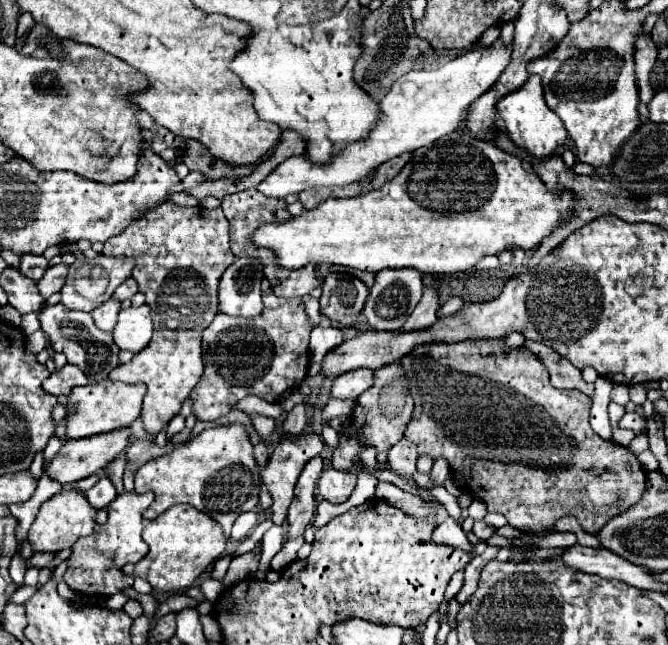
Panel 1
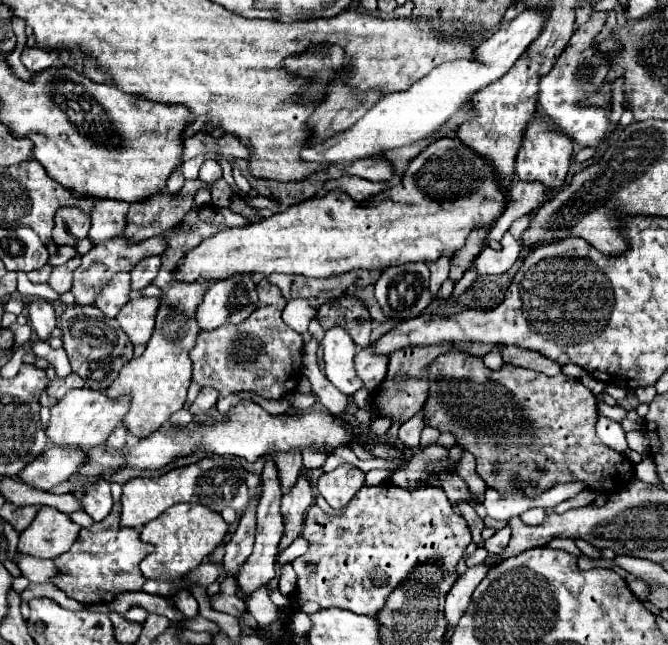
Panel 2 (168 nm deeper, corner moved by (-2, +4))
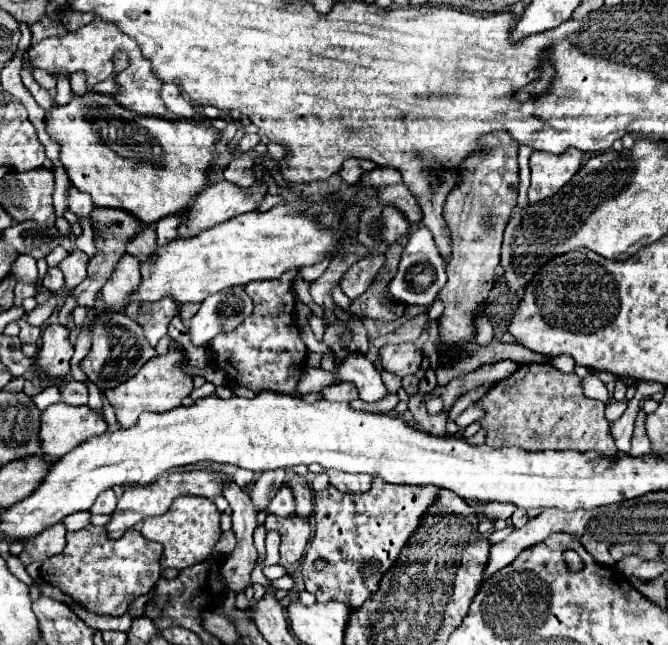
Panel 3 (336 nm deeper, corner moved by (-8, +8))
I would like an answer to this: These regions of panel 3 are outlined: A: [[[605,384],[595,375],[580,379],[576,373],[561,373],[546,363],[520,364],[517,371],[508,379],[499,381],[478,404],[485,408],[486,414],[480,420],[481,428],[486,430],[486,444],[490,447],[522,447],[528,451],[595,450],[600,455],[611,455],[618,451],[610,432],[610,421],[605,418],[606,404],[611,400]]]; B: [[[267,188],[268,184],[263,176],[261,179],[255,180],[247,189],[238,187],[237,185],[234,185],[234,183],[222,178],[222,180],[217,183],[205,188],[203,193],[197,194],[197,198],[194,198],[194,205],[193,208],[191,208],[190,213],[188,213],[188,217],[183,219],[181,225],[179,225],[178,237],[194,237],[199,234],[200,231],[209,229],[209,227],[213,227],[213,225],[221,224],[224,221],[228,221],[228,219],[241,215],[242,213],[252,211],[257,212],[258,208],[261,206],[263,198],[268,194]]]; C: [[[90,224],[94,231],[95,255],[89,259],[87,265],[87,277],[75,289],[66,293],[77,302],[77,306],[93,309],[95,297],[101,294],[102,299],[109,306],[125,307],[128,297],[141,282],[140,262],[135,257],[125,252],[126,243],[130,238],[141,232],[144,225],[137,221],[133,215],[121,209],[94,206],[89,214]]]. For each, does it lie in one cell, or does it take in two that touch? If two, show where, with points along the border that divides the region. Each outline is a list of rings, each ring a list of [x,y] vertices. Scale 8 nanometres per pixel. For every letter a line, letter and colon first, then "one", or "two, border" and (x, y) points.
A: two, border (582, 380), (582, 392), (589, 398), (600, 400), (605, 404)
B: one
C: two, border (126, 252), (117, 261), (108, 279), (100, 288), (100, 293)

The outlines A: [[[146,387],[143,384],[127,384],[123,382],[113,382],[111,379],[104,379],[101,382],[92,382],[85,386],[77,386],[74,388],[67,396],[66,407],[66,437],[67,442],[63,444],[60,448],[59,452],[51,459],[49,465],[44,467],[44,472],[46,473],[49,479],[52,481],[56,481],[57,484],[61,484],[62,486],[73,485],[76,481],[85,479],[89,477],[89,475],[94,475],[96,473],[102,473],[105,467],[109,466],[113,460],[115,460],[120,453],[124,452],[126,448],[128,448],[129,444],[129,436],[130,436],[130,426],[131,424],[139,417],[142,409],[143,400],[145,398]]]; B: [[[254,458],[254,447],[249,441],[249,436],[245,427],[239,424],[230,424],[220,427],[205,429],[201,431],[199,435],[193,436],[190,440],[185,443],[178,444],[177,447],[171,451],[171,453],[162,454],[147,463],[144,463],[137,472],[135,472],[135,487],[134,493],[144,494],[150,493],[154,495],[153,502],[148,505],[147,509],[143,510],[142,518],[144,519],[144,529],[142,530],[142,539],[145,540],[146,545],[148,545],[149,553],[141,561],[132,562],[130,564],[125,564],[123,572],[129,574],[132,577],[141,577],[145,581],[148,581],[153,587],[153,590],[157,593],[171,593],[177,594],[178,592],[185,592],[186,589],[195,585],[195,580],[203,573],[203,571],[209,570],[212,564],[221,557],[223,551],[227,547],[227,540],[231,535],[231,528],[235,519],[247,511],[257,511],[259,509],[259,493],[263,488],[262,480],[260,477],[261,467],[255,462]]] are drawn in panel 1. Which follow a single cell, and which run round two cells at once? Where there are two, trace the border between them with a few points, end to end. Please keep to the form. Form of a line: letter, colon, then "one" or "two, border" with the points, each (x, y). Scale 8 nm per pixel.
A: two, border (129, 428), (119, 428), (114, 431), (102, 432), (98, 435), (68, 440)
B: two, border (145, 521), (156, 517), (169, 506), (178, 503), (190, 504), (208, 514), (228, 538)

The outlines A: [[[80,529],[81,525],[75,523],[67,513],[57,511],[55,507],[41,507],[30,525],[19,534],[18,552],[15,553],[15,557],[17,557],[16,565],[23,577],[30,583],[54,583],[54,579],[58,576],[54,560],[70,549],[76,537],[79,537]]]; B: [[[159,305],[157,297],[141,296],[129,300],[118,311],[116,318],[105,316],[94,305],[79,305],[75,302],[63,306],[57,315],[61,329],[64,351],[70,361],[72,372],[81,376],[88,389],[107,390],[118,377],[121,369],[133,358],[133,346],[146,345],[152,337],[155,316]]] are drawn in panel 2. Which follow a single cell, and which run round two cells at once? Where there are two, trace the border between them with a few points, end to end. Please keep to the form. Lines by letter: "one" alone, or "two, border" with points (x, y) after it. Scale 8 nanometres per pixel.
A: two, border (18, 552), (41, 559), (53, 560)
B: two, border (116, 318), (119, 327), (134, 345)

